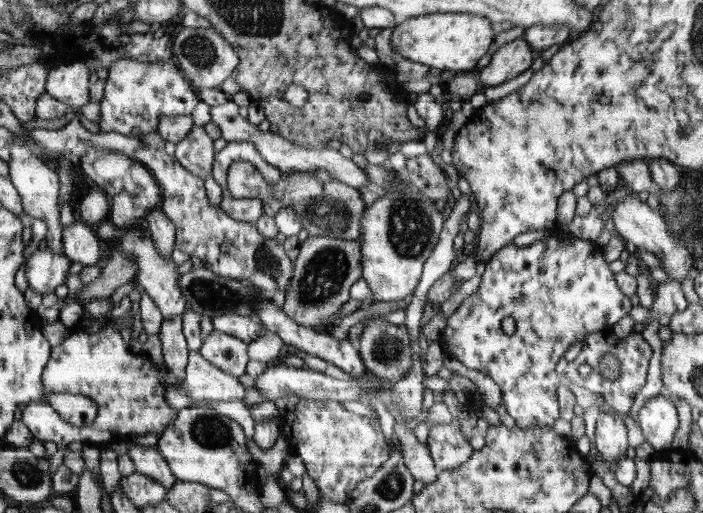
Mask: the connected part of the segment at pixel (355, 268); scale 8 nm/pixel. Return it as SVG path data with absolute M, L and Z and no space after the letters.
M309 236L299 248L291 286L285 293L283 311L294 322L315 329L322 325L324 320L339 312L341 306L351 297L351 284L362 277L361 244L338 238Z

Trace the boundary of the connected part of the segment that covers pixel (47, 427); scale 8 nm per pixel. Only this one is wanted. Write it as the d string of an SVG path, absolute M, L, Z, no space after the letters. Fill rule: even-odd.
M110 297L90 300L83 305L83 314L80 325L66 337L66 340L54 347L54 354L43 372L43 385L49 393L70 393L88 396L97 404L97 415L89 427L83 429L76 425L66 423L47 400L32 400L26 404L22 411L21 420L29 428L29 432L42 443L54 442L59 448L65 448L69 443L80 442L92 445L108 444L114 440L126 439L132 436L144 436L155 433L162 436L162 432L171 425L178 416L179 410L172 408L167 403L166 394L179 386L180 380L169 372L169 368L151 359L142 360L138 355L130 354L122 342L120 331L108 326L106 312L113 307Z

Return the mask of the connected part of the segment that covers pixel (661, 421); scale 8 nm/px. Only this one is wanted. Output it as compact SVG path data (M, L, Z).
M659 394L646 400L638 412L638 424L646 442L657 453L671 448L678 428L678 415L673 397Z

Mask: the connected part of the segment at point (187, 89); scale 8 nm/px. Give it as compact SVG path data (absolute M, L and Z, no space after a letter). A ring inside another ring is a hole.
M120 59L108 69L104 98L100 102L99 128L101 132L118 132L124 136L138 137L141 133L156 132L156 128L159 128L160 114L164 114L166 117L191 116L196 104L198 104L196 92L192 90L192 86L186 82L182 72L172 62L143 63Z

